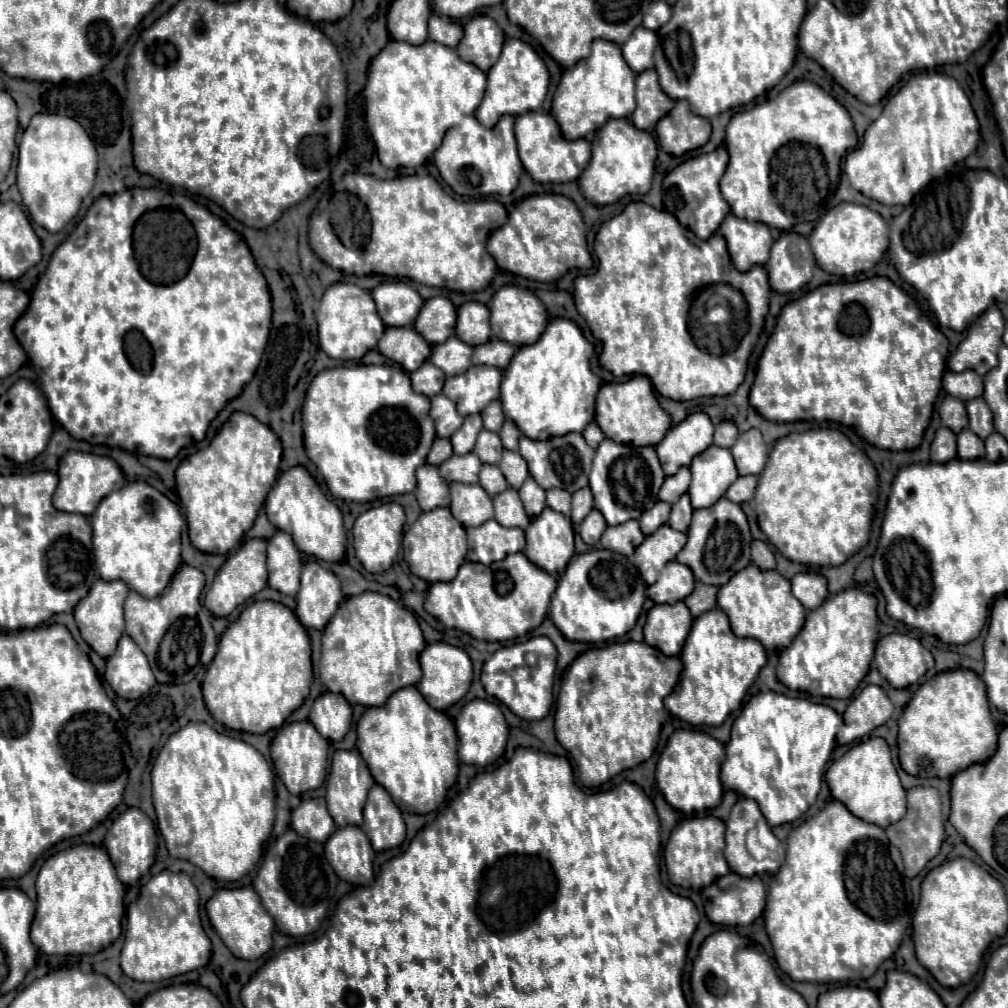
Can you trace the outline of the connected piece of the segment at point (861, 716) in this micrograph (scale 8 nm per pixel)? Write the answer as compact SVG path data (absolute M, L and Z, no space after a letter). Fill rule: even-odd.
M866 685L846 707L844 723L836 735L840 745L848 745L864 735L868 735L874 727L884 725L892 717L894 705L878 685Z

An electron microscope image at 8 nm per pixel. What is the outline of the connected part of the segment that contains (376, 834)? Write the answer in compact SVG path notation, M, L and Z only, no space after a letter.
M374 785L368 793L362 827L366 829L366 835L370 837L370 843L376 851L398 847L406 839L402 813L380 785Z

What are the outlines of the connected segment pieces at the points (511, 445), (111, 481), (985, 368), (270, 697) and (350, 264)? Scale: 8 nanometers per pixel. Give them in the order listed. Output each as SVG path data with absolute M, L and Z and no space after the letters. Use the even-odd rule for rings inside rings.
M506 419L502 429L500 429L500 439L506 449L518 449L518 439L520 439L520 429L514 425L514 421Z
M66 453L60 461L58 467L58 477L60 483L54 491L54 507L58 511L66 511L66 513L82 513L82 515L92 515L94 509L98 507L98 503L102 501L102 497L122 489L122 485L126 483L124 473L120 471L120 467L116 465L114 459L104 457L104 455L92 455L92 453Z
M994 305L970 325L966 339L950 355L948 369L974 369L978 375L986 375L994 365L998 365L998 345L1002 343L1002 333L1004 317Z
M254 601L240 613L234 623L228 625L224 635L220 637L218 653L204 675L202 693L208 711L222 725L248 733L266 733L280 727L290 717L290 713L302 705L302 701L308 697L310 681L310 639L294 611L276 601Z
M346 173L342 179L346 191L355 194L368 207L372 219L369 242L363 248L348 251L342 244L336 253L334 269L352 275L390 275L408 277L428 287L444 287L460 293L482 291L496 273L496 261L486 251L490 233L504 225L508 213L502 203L480 199L480 201L456 201L450 197L434 177L430 175L406 175L398 179L378 179L364 173Z

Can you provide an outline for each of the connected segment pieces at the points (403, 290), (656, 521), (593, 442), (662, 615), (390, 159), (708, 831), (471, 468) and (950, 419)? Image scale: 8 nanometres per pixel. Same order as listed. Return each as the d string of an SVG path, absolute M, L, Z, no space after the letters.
M402 281L380 283L372 289L372 297L376 301L378 315L388 327L412 325L414 317L418 315L418 309L424 303L418 291Z
M656 501L652 509L648 509L646 513L642 513L640 517L640 529L644 535L654 533L660 525L664 525L670 517L670 503L664 501Z
M592 421L586 429L584 429L584 433L582 433L584 437L586 437L586 443L592 447L592 449L596 449L598 445L600 445L600 441L604 439L604 433L602 433L602 429Z
M682 601L674 605L654 605L646 617L644 641L664 655L680 655L690 625L692 615Z
M388 41L388 45L374 57L368 69L364 87L366 97L366 123L376 143L378 159L384 167L416 167L422 165L442 143L444 133L454 127L462 117L472 115L482 103L486 89L486 73L458 57L458 53L436 41L410 45L404 41Z
M694 817L678 823L668 839L668 845L664 849L664 861L668 869L668 879L674 885L680 885L684 889L704 889L714 881L714 877L720 877L722 873L728 873L730 867L722 855L724 849L724 821L718 817Z
M466 453L466 455L452 455L438 467L438 471L448 483L452 481L478 483L480 467L482 467L482 461L478 461L474 453Z
M944 397L940 405L940 419L942 425L952 429L954 433L960 433L964 427L968 427L968 417L964 409L964 401L958 401L956 397Z

